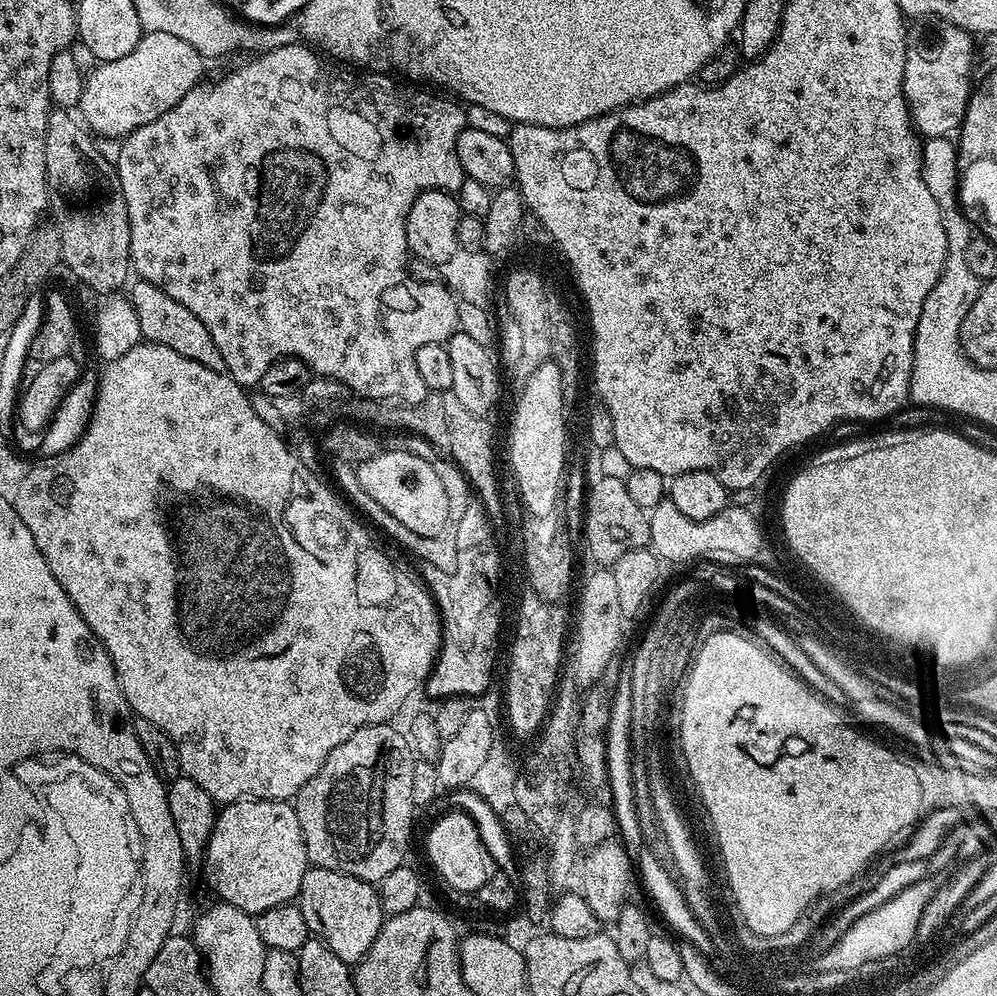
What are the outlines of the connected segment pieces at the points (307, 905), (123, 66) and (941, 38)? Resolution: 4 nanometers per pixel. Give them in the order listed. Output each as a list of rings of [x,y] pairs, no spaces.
[[[315,866],[309,867],[302,878],[298,903],[309,933],[330,946],[330,950],[334,950],[334,954],[350,966],[359,964],[370,946],[374,946],[374,940],[378,938],[386,919],[379,891],[367,880]]]
[[[144,32],[130,54],[97,63],[97,68],[87,73],[79,115],[83,123],[101,137],[129,136],[134,130],[162,118],[166,110],[182,102],[188,91],[205,79],[204,64],[205,57],[200,56],[190,42],[174,38],[174,34]]]
[[[928,18],[913,23],[908,28],[908,45],[906,46],[906,66],[904,67],[904,97],[908,100],[908,111],[912,114],[913,125],[921,137],[933,136],[951,137],[959,129],[964,120],[964,111],[972,97],[974,83],[972,84],[972,64],[977,63],[978,48],[972,40],[973,33],[956,24],[947,22],[937,23],[936,41],[932,44],[932,24]]]

